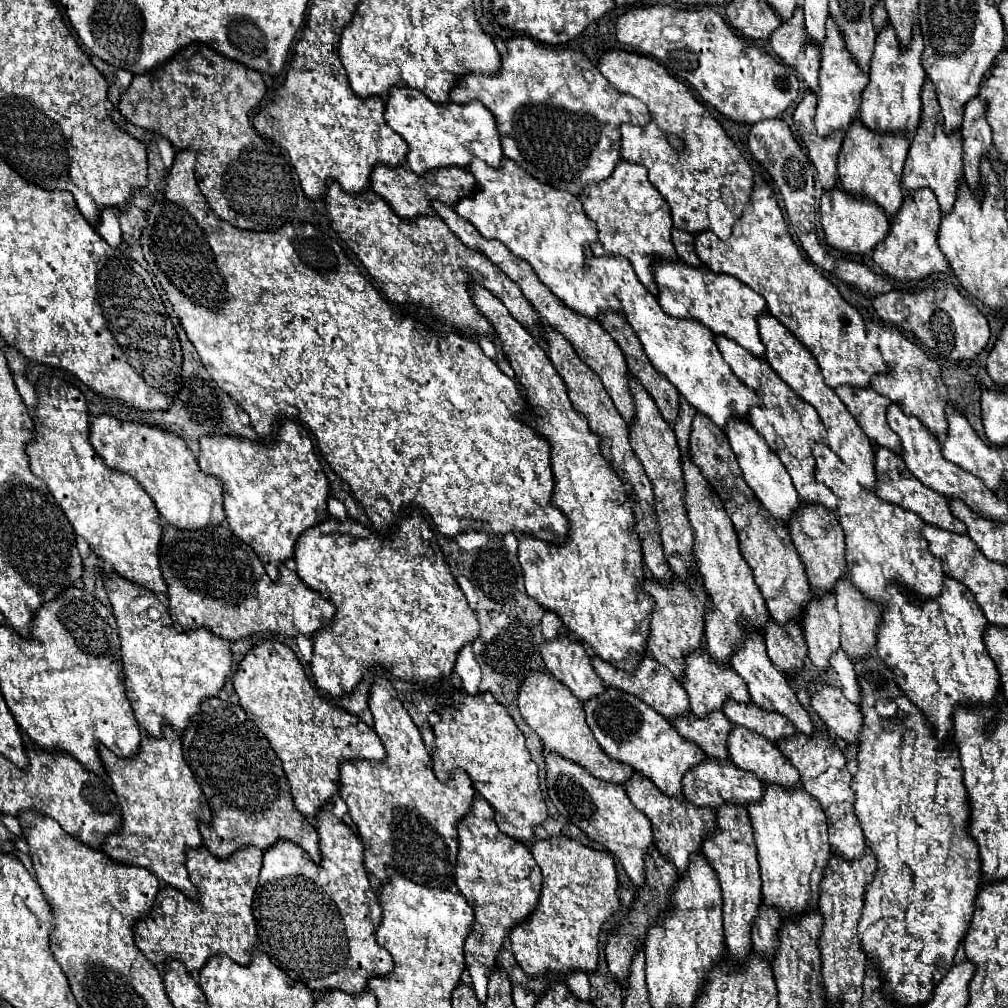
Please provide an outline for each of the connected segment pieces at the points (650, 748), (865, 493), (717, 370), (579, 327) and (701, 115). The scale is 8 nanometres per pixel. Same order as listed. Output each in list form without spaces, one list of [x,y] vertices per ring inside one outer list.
[[[606,688],[602,694],[592,696],[592,700],[584,704],[584,712],[586,722],[602,750],[610,758],[620,760],[632,766],[636,772],[648,776],[668,796],[680,796],[684,774],[704,760],[704,752],[694,742],[680,738],[680,734],[676,734],[662,714],[648,708],[640,702],[640,698],[630,696],[624,690]]]
[[[812,442],[812,456],[816,460],[816,480],[832,488],[840,500],[838,520],[846,536],[846,566],[852,582],[878,606],[888,602],[886,586],[892,580],[896,580],[902,588],[912,590],[922,600],[936,598],[942,590],[944,570],[940,560],[930,554],[928,542],[920,534],[924,520],[910,510],[902,510],[896,504],[880,500],[872,490],[864,490],[858,482],[848,482],[846,466],[826,444]]]
[[[594,256],[590,270],[600,278],[602,286],[620,300],[622,312],[640,338],[652,366],[664,374],[698,412],[712,418],[718,428],[724,428],[734,412],[748,412],[752,404],[758,404],[758,396],[748,390],[748,386],[744,386],[724,362],[714,342],[714,334],[696,320],[678,320],[664,314],[656,296],[636,278],[628,258]]]
[[[436,202],[432,204],[432,208],[442,216],[442,220],[448,224],[448,228],[466,244],[466,246],[472,246],[472,248],[478,248],[480,252],[484,252],[510,280],[514,280],[520,290],[524,292],[524,296],[530,300],[530,304],[536,308],[536,312],[556,330],[560,332],[570,344],[572,348],[576,350],[576,354],[580,356],[580,360],[584,364],[588,364],[604,382],[604,388],[606,392],[610,394],[610,398],[614,400],[618,412],[622,414],[622,418],[630,424],[632,422],[632,416],[634,416],[634,402],[630,398],[630,390],[628,390],[628,368],[626,368],[626,360],[624,360],[624,354],[622,350],[618,348],[618,344],[612,340],[612,336],[598,324],[598,322],[592,322],[588,318],[582,318],[582,314],[576,314],[574,310],[568,310],[564,306],[564,302],[560,302],[538,278],[536,278],[536,272],[522,260],[522,258],[516,258],[504,244],[496,242],[496,240],[486,240],[466,218],[460,218],[454,208],[448,208],[444,206],[442,202]]]
[[[610,48],[600,54],[598,70],[618,92],[640,98],[650,110],[650,122],[646,126],[620,126],[622,160],[648,168],[648,178],[670,204],[672,220],[678,230],[690,234],[712,230],[720,240],[728,240],[734,222],[748,206],[754,178],[752,168],[720,122],[682,82],[670,76],[668,70],[650,56]]]

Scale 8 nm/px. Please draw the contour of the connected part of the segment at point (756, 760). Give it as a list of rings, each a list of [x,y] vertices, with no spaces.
[[[734,726],[728,736],[730,760],[748,772],[754,772],[762,782],[782,784],[794,788],[800,780],[798,770],[784,758],[778,746],[772,746],[760,734],[744,730],[744,726]]]

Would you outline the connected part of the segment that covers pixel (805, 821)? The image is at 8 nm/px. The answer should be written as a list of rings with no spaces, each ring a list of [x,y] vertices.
[[[764,786],[764,802],[760,802],[760,806],[748,806],[748,814],[754,826],[754,840],[758,846],[764,904],[776,906],[782,918],[794,918],[794,914],[804,914],[816,908],[820,896],[820,880],[824,876],[824,868],[830,858],[826,814],[820,802],[812,798],[802,786],[796,786],[796,790],[780,790],[780,786]]]

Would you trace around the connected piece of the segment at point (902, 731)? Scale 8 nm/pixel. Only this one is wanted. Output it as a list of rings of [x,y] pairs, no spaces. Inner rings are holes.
[[[872,654],[872,658],[864,658],[864,662],[854,662],[854,670],[862,696],[858,706],[864,718],[864,730],[860,730],[858,742],[858,772],[852,776],[852,790],[856,792],[854,808],[866,842],[878,858],[878,870],[864,894],[858,932],[868,960],[874,966],[880,966],[884,992],[888,992],[900,1006],[918,1006],[930,1000],[934,986],[952,968],[956,948],[974,914],[978,884],[982,882],[978,850],[972,838],[968,838],[968,796],[964,794],[960,758],[956,758],[952,738],[948,736],[948,742],[936,738],[932,724],[924,714],[920,714],[920,710],[916,710],[916,704],[908,700],[900,686],[896,686],[896,678],[892,678],[888,666]],[[880,700],[892,700],[896,712],[882,716],[876,710]]]

